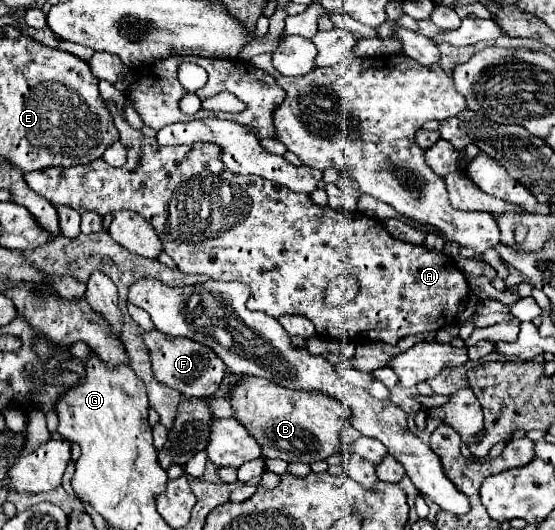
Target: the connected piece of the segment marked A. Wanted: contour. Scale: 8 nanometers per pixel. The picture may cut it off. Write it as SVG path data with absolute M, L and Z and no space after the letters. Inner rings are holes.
M105 102L105 104L113 112L115 126L117 126L120 135L119 140L125 142L127 148L129 148L127 164L123 168L113 168L105 160L93 160L87 166L37 170L37 172L31 172L29 176L25 176L25 182L27 182L27 186L33 192L37 192L39 196L47 198L53 204L69 204L77 212L95 210L101 216L107 216L109 212L121 210L121 208L133 210L133 212L141 214L155 228L155 232L157 232L157 236L159 236L159 240L163 244L163 250L175 260L175 264L177 264L177 268L181 272L187 272L187 274L209 274L213 280L237 280L237 282L249 286L249 290L251 290L249 310L259 310L259 312L265 312L265 314L269 314L273 318L279 318L279 316L285 316L285 314L305 316L305 318L309 318L315 324L317 334L323 336L323 338L329 338L329 340L345 340L347 338L347 332L355 332L355 334L359 334L365 340L383 340L387 344L397 344L397 340L403 338L403 336L421 334L421 332L435 332L441 326L447 326L449 324L449 316L451 316L451 322L453 322L455 312L459 310L459 302L469 294L469 284L467 284L465 276L457 270L455 262L451 258L447 258L445 254L431 252L425 246L415 246L415 244L407 244L407 242L401 242L401 240L393 240L393 236L387 234L387 230L383 228L381 220L377 220L377 218L369 218L365 214L363 216L355 216L355 218L347 218L341 210L335 210L331 206L317 206L311 200L311 196L289 192L289 188L281 188L281 184L273 184L269 180L261 180L261 176L237 176L237 174L229 172L221 164L221 146L217 146L213 142L195 142L195 144L189 144L189 146L173 146L173 148L161 146L157 142L157 138L147 138L147 136L141 134L141 130L135 130L131 124L127 124L127 118L119 112L119 108L115 106L115 102ZM345 272L353 274L355 280L359 282L359 292L357 292L355 300L349 302L349 304L345 304L345 306L325 304L325 290L327 290L329 282L331 280L337 280Z

